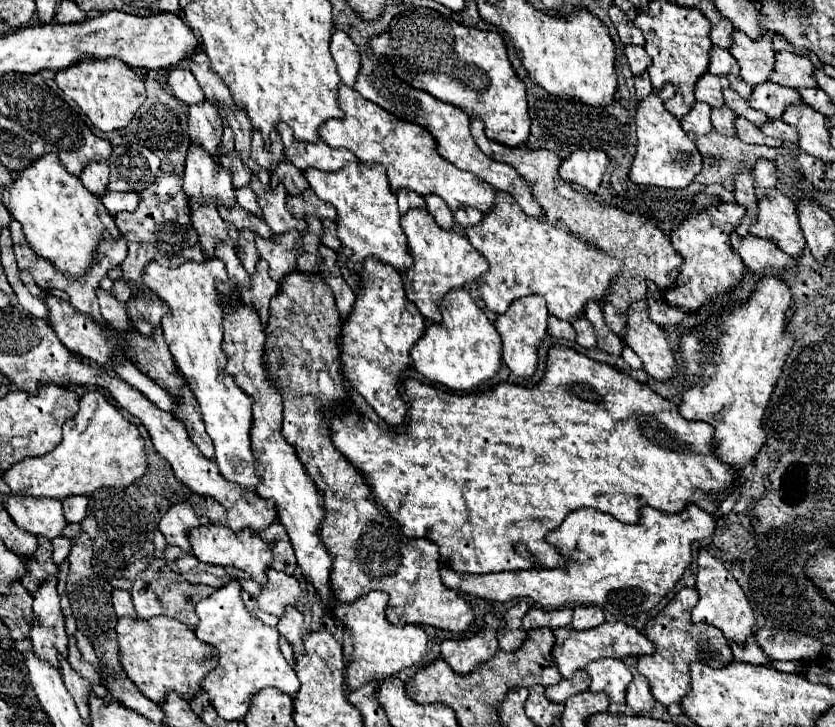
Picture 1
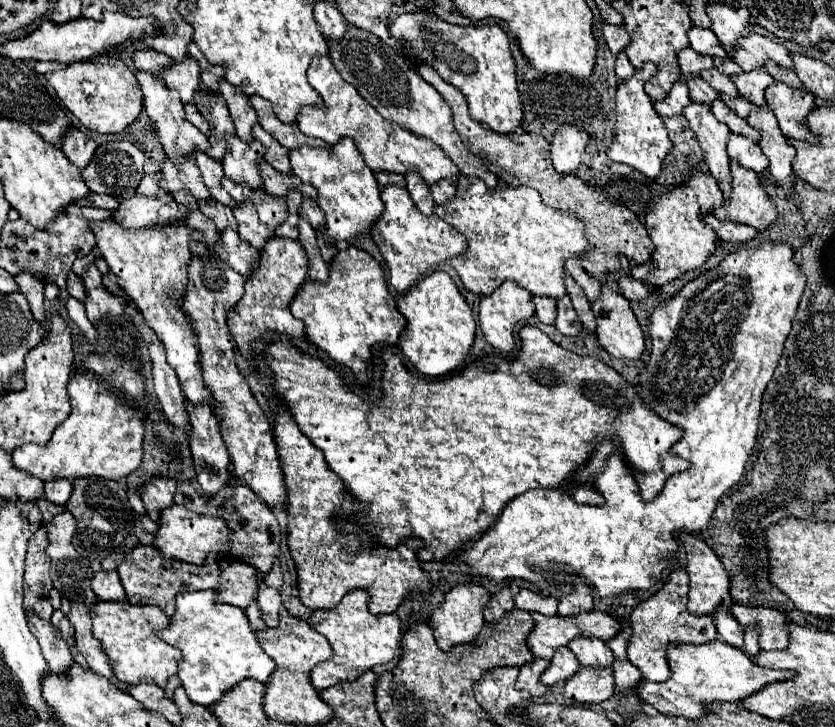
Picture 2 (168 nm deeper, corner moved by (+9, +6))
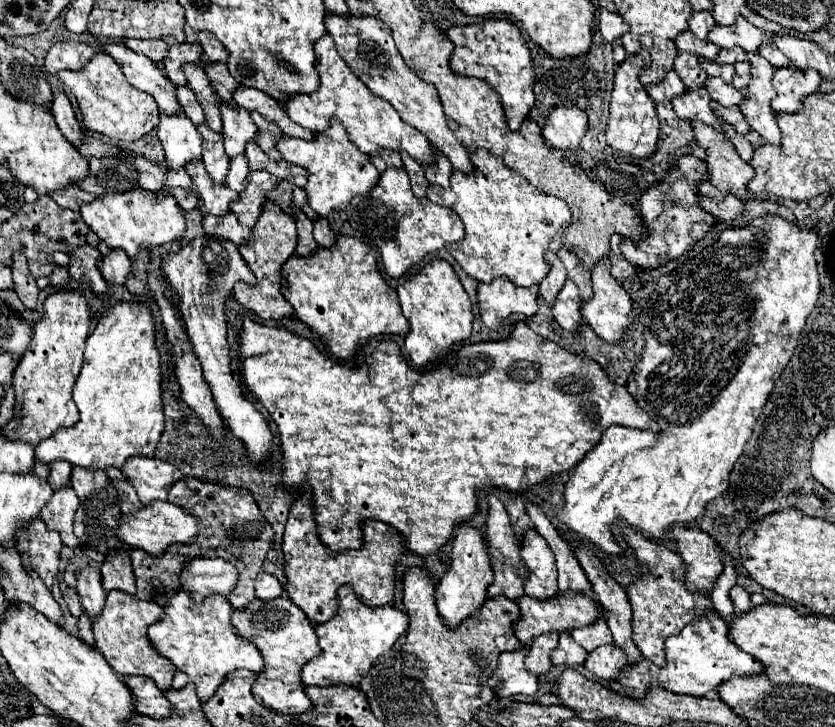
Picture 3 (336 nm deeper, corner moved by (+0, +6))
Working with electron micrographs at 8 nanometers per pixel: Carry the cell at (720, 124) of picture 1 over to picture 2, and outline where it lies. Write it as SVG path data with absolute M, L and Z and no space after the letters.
M700 76L696 78L682 78L688 86L688 92L690 92L690 100L692 102L704 102L704 104L712 104L718 94L714 92L714 88L710 88Z

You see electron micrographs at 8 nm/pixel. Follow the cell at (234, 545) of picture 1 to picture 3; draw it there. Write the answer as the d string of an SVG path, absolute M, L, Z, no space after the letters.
M155 500L155 504L135 512L133 516L123 516L117 536L119 536L119 540L123 540L125 544L129 544L133 548L143 548L145 552L149 552L153 556L161 556L161 554L165 554L165 550L171 544L191 544L195 540L197 532L199 532L199 518L195 514L185 512L177 504Z

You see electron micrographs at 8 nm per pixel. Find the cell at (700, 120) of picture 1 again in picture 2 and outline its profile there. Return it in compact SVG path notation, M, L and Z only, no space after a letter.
M678 80L674 84L674 88L670 88L670 92L666 94L666 100L660 100L660 102L654 102L656 106L656 112L660 116L674 116L674 114L682 114L682 110L686 108L686 104L690 104L690 98L688 98L688 88L682 80Z

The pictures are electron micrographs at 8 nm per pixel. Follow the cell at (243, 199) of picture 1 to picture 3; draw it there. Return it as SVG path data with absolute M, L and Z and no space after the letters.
M239 156L239 158L231 160L225 186L231 188L231 190L235 190L237 194L241 194L247 188L247 176L249 176L249 172L251 170L249 170L249 164L247 164L245 156Z

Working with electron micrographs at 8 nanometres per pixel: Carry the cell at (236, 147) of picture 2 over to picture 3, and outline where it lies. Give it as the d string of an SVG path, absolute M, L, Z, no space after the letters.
M227 104L221 106L221 118L223 118L223 140L225 140L225 152L229 158L245 154L245 146L251 140L257 140L259 128L251 120L249 112L243 108L229 108Z

